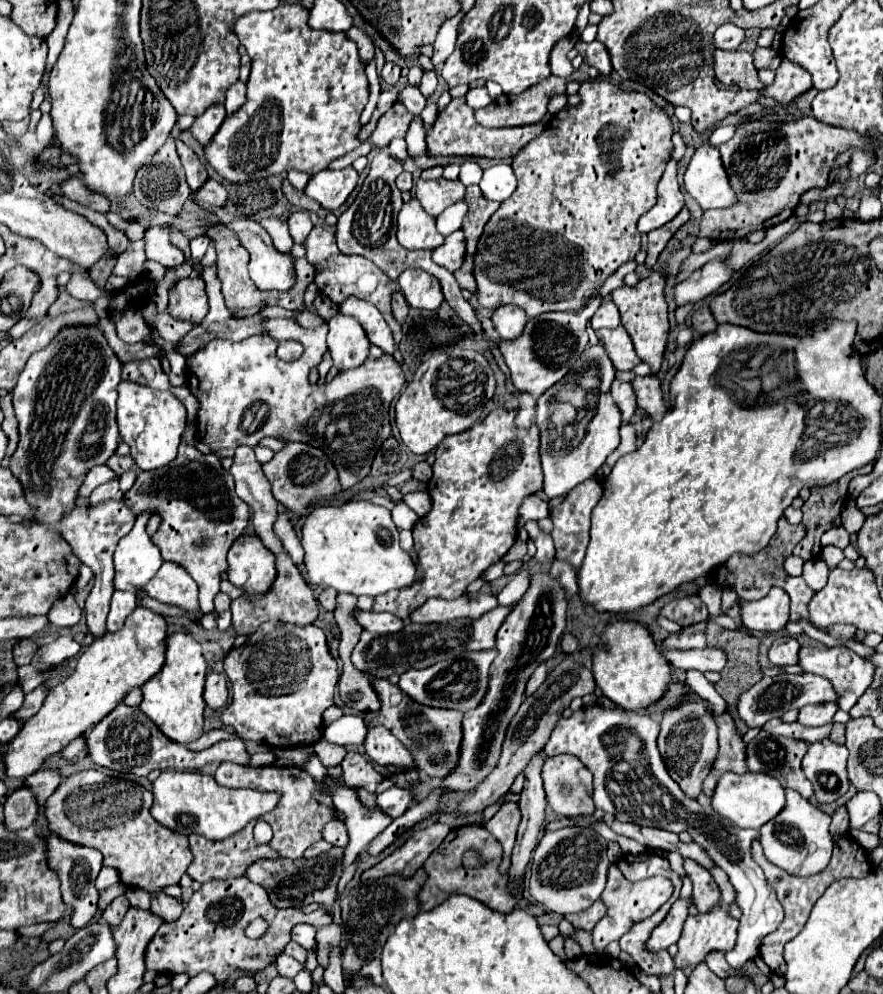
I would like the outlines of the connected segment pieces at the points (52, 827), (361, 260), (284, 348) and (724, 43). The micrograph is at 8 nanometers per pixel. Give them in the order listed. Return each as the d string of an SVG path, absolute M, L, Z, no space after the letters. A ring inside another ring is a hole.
M82 770L70 774L44 804L48 832L58 838L96 848L104 854L104 866L112 866L120 874L120 882L128 888L142 888L152 894L152 914L164 922L174 922L184 904L164 894L164 886L178 884L192 864L188 836L172 832L150 816L152 792L140 784L118 784L98 770Z
M314 226L312 232L308 234L306 242L304 242L304 248L306 248L306 258L308 262L318 270L316 274L316 286L318 290L328 296L330 300L332 298L348 298L348 296L354 296L354 298L364 298L366 302L372 302L384 316L384 320L388 322L388 326L392 328L392 334L394 334L394 340L396 344L400 344L402 340L402 328L400 324L392 318L392 310L390 310L390 300L392 300L392 294L394 292L400 292L398 284L388 280L388 276L384 276L384 272L372 264L368 258L364 256L356 256L356 254L342 254L336 246L336 238L330 230L322 228L322 226Z
M284 342L284 344L278 344L278 354L282 356L282 360L296 360L296 358L300 358L302 356L302 352L304 352L304 348L302 348L302 344L300 342Z
M724 24L714 34L714 46L720 50L736 50L744 40L744 30L734 24Z

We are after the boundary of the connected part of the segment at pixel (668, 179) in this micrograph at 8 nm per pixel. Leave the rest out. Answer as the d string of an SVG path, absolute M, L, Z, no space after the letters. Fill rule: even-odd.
M670 160L666 170L664 170L664 176L658 184L658 202L656 202L656 206L650 212L646 212L644 216L640 216L640 220L638 220L638 230L642 234L664 226L666 222L670 222L682 210L684 196L680 192L676 174L678 174L678 162Z

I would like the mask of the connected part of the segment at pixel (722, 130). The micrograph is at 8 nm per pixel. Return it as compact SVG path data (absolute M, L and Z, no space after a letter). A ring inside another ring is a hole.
M734 122L734 124L722 124L722 126L718 126L718 128L712 132L712 136L708 138L708 142L710 142L712 146L720 146L720 144L728 142L728 140L734 136L736 128L738 128L738 122Z

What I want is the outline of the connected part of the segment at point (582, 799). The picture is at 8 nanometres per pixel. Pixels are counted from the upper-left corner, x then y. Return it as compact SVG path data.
M560 754L554 758L546 758L542 766L542 778L544 778L544 790L548 796L548 806L560 814L560 816L590 816L594 814L594 802L592 802L592 772L570 754Z

